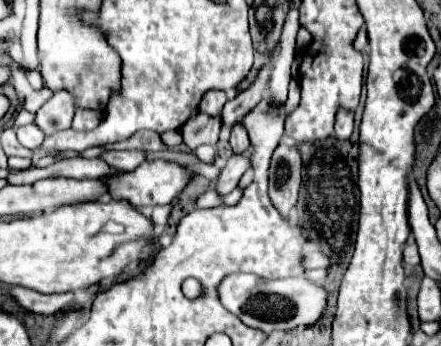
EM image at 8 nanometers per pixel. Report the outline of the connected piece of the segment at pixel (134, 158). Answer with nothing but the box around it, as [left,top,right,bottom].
[100,150,146,172]

